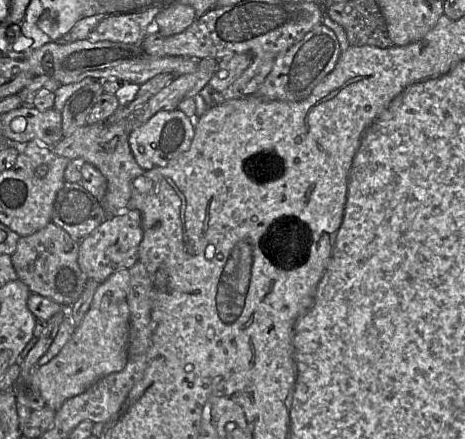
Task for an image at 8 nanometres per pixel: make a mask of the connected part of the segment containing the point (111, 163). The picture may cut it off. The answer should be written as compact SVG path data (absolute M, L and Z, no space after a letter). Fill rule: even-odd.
M125 122L87 124L78 128L70 136L64 137L52 147L52 151L56 155L70 160L90 163L100 170L107 180L107 191L100 203L109 216L130 207L132 182L144 173L144 169L138 165L132 154Z

